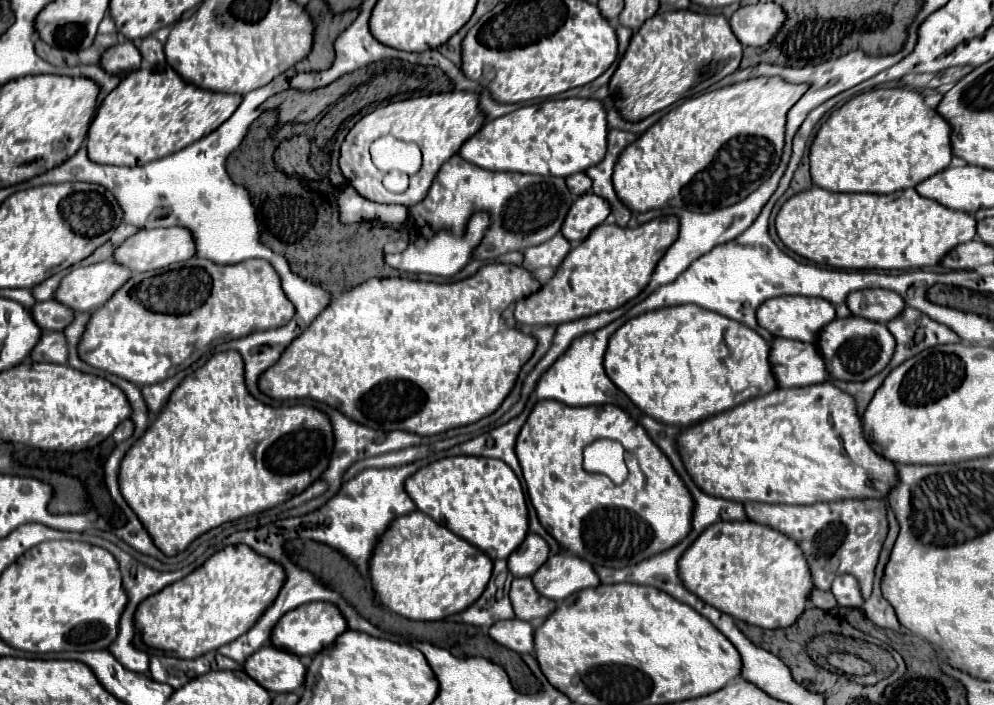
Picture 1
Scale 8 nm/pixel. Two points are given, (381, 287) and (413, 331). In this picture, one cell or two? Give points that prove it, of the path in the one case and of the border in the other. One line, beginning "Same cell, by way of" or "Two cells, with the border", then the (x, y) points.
Same cell, by way of (400, 322)

